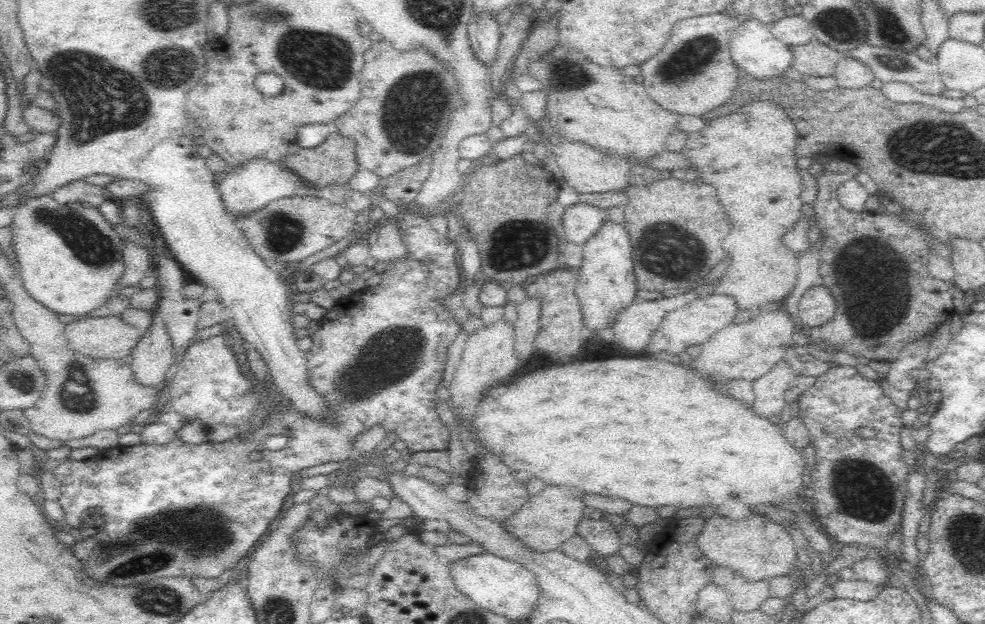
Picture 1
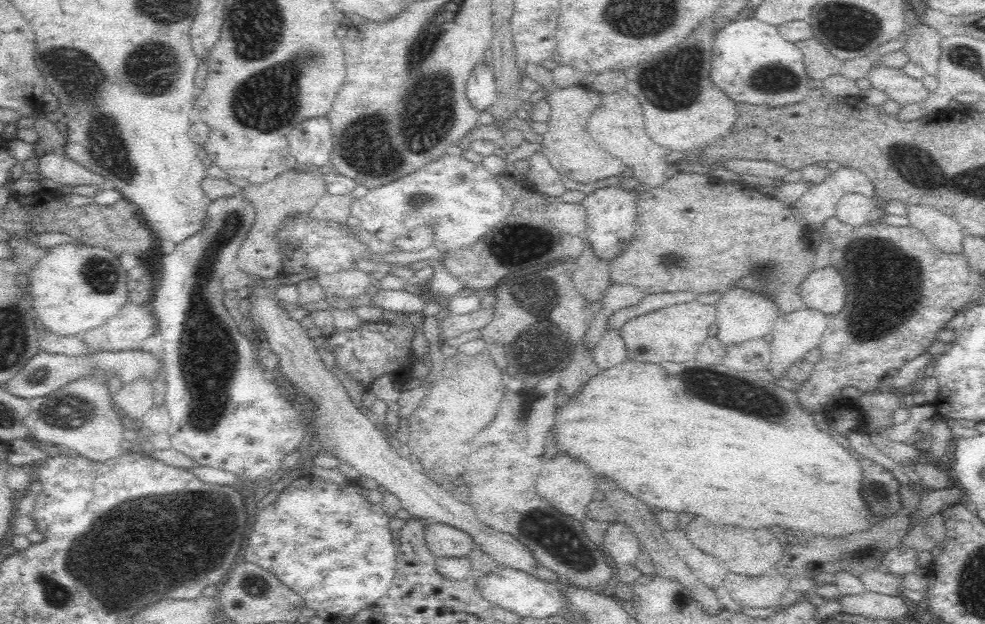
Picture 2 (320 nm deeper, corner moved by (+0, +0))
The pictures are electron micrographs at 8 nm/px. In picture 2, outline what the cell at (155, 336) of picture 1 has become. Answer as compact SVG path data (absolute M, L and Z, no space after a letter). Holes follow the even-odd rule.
M136 380L122 390L118 390L113 402L121 413L141 423L144 413L153 407L154 387L146 380Z

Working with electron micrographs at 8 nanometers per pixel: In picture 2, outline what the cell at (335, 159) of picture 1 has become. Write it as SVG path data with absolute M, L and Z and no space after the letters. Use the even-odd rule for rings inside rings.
M290 168L281 172L274 180L264 184L245 183L240 195L250 201L250 205L256 211L254 224L250 226L250 232L246 234L236 254L238 270L256 274L263 278L274 278L279 275L282 268L282 246L276 241L278 226L284 222L284 218L292 214L309 214L316 206L319 198L322 198L327 191L323 175L312 172L296 172Z

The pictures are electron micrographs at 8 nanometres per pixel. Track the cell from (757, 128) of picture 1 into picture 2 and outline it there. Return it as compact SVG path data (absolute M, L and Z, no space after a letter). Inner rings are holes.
M742 288L728 290L716 302L716 326L718 326L716 338L724 346L742 344L746 340L762 338L762 336L766 336L772 330L776 320L778 320L778 308L772 304L772 300L764 298L764 296L756 294L756 292L750 292L750 290L742 290Z

